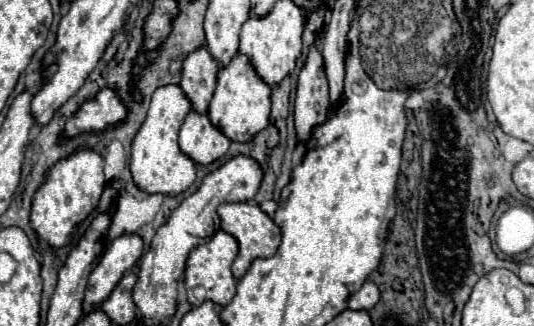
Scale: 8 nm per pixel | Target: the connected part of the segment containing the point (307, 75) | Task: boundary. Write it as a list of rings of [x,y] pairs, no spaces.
[[[319,40],[311,48],[307,62],[299,74],[299,82],[297,82],[295,132],[297,132],[297,140],[303,144],[307,142],[307,136],[311,136],[311,128],[327,120],[327,114],[331,108],[323,58],[317,50],[317,44]]]

